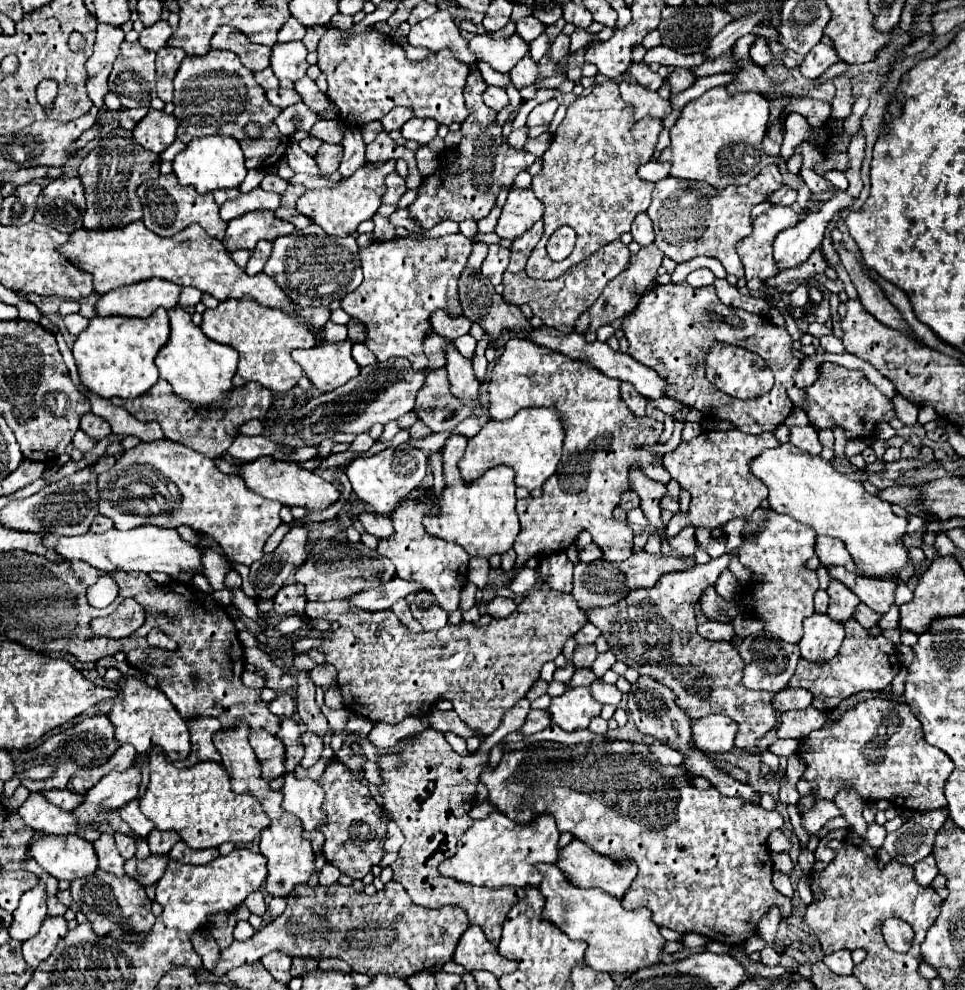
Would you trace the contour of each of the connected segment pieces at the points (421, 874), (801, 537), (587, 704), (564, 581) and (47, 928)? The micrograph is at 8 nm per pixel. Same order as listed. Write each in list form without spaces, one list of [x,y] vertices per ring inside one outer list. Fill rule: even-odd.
[[[432,728],[424,730],[418,738],[412,740],[400,754],[384,754],[378,764],[384,772],[384,786],[380,786],[380,796],[384,798],[384,806],[388,814],[394,818],[398,828],[402,830],[406,842],[400,848],[398,860],[392,864],[394,880],[400,882],[410,894],[412,902],[424,908],[442,908],[448,904],[456,904],[468,912],[470,924],[482,928],[488,942],[498,944],[502,924],[514,906],[514,902],[522,902],[526,898],[526,890],[522,888],[470,888],[470,884],[458,884],[458,880],[450,880],[440,876],[438,866],[450,854],[456,854],[456,844],[462,834],[474,824],[468,816],[474,796],[478,776],[482,772],[482,764],[486,764],[486,752],[474,752],[470,756],[458,756],[452,746],[446,742],[442,732]],[[404,760],[404,766],[398,764]]]
[[[768,510],[764,524],[752,536],[752,540],[744,540],[740,546],[740,564],[752,572],[748,586],[752,610],[746,616],[764,622],[764,630],[772,636],[788,644],[798,644],[802,640],[802,620],[814,614],[814,594],[820,588],[816,570],[806,568],[814,556],[816,532],[792,516]]]
[[[572,688],[558,698],[552,698],[548,712],[556,726],[566,732],[588,728],[590,720],[598,716],[602,704],[590,694],[590,688]]]
[[[556,552],[540,560],[542,580],[558,592],[572,592],[572,568],[574,564],[568,560],[566,552]]]
[[[60,916],[46,918],[42,928],[40,928],[40,932],[38,932],[38,936],[34,936],[34,938],[30,938],[30,940],[26,940],[22,944],[22,952],[24,952],[26,964],[32,970],[36,970],[38,964],[52,954],[52,950],[64,938],[66,930],[68,928],[66,928],[66,920],[64,918],[60,918]]]

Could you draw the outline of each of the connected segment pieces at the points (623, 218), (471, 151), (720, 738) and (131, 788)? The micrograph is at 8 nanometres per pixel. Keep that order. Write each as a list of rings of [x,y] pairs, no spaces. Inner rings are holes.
[[[612,80],[594,86],[586,96],[580,96],[568,106],[566,118],[554,132],[550,148],[542,156],[542,170],[532,178],[530,186],[536,198],[544,204],[544,234],[526,266],[530,278],[552,280],[562,276],[568,268],[586,260],[598,248],[630,232],[630,226],[638,216],[638,200],[640,212],[648,210],[654,184],[640,180],[636,170],[652,160],[658,134],[664,126],[662,120],[654,116],[634,122],[632,114],[634,106],[622,100],[618,84]],[[610,206],[612,214],[600,214],[610,212]],[[564,224],[574,228],[578,236],[576,248],[562,262],[554,262],[546,254],[546,242],[550,234]]]
[[[470,70],[464,86],[464,98],[466,108],[470,110],[470,116],[462,124],[462,142],[458,146],[458,156],[454,160],[440,158],[438,170],[424,180],[420,186],[420,194],[416,202],[408,208],[410,216],[426,230],[434,228],[442,220],[482,220],[490,214],[496,196],[502,188],[512,188],[514,178],[526,170],[536,156],[524,150],[514,150],[508,142],[498,144],[498,124],[496,124],[496,112],[492,108],[486,108],[482,94],[486,90],[486,82],[482,80],[480,70]]]
[[[710,714],[698,720],[690,720],[692,724],[692,740],[690,746],[702,752],[728,752],[734,748],[734,720],[724,714]]]
[[[138,766],[124,772],[110,772],[94,788],[90,788],[90,792],[86,792],[86,802],[72,812],[78,816],[80,824],[98,826],[98,818],[102,812],[106,812],[106,808],[118,810],[140,796],[140,782],[142,772]]]

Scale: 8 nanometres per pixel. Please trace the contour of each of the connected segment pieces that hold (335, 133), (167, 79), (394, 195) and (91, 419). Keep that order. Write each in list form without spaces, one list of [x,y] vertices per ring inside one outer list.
[[[318,120],[314,124],[314,128],[310,130],[312,136],[324,140],[324,142],[334,142],[334,144],[342,144],[344,138],[344,130],[346,126],[340,120]]]
[[[162,48],[156,52],[156,90],[164,102],[172,102],[172,80],[184,56],[180,48]]]
[[[398,172],[388,174],[386,176],[386,194],[382,198],[382,204],[396,204],[404,192],[406,192],[406,180]]]
[[[88,412],[88,416],[84,416],[82,418],[82,422],[80,422],[80,428],[92,438],[92,440],[102,440],[102,438],[106,438],[108,434],[112,434],[112,430],[110,430],[110,424],[108,422],[104,422],[102,418],[98,418],[98,416],[94,416],[92,412]]]

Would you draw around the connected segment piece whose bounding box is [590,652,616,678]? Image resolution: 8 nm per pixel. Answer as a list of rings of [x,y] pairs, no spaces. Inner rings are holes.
[[[604,652],[604,654],[598,654],[598,658],[594,660],[594,664],[592,664],[590,668],[592,668],[592,672],[594,672],[598,678],[602,678],[604,672],[610,670],[614,662],[616,662],[614,654],[612,654],[612,652]]]

